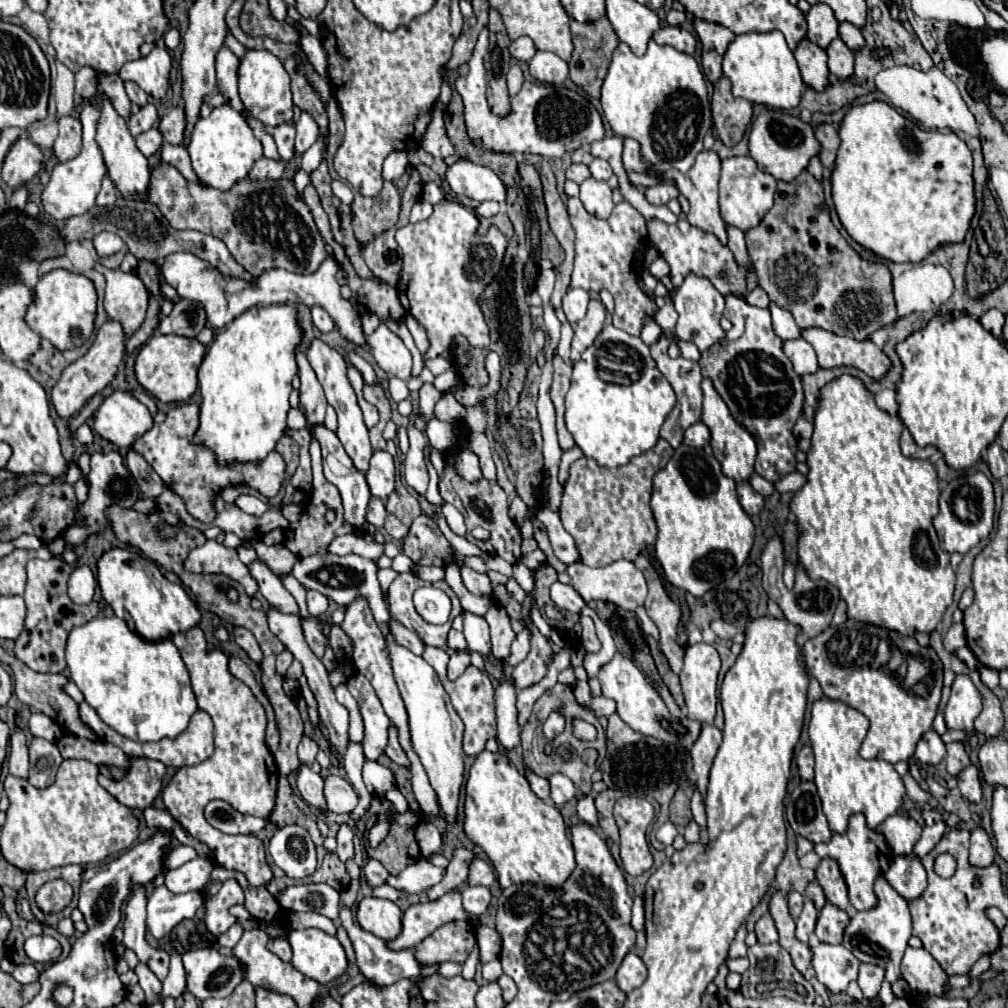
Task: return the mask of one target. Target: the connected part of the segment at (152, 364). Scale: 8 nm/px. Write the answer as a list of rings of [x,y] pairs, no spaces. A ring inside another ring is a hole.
[[[155,334],[151,340],[143,344],[135,358],[135,376],[137,382],[151,392],[157,400],[169,404],[169,402],[185,402],[189,400],[197,390],[197,370],[203,362],[205,346],[197,342],[195,338],[183,338],[183,336],[163,336]]]

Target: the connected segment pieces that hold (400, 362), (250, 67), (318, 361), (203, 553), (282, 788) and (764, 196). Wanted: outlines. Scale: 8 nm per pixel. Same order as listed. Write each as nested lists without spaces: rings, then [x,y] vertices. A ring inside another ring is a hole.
[[[381,324],[371,336],[367,336],[367,344],[381,370],[401,380],[411,378],[411,352],[403,344],[403,340],[393,334],[385,324]]]
[[[247,48],[245,56],[239,62],[237,76],[239,76],[239,96],[255,118],[259,118],[269,128],[275,128],[275,126],[291,120],[291,116],[293,116],[291,79],[285,72],[281,60],[275,54],[271,54],[267,50]]]
[[[313,340],[309,352],[307,352],[307,358],[311,362],[311,368],[315,370],[323,390],[325,390],[325,396],[327,396],[327,402],[335,408],[337,416],[339,416],[339,428],[337,428],[337,436],[341,440],[341,444],[345,446],[345,452],[349,454],[349,458],[353,460],[353,464],[361,470],[361,472],[367,472],[369,468],[369,458],[371,458],[371,444],[369,444],[369,434],[367,434],[367,426],[363,424],[363,414],[361,414],[361,408],[357,404],[357,398],[355,398],[355,392],[347,380],[347,364],[345,364],[345,358],[331,346],[327,346],[325,342],[321,340]]]
[[[205,543],[203,546],[193,549],[184,568],[188,572],[211,572],[211,574],[223,574],[231,580],[237,580],[247,596],[255,596],[255,580],[251,580],[251,574],[247,572],[247,566],[241,564],[234,548],[227,548],[220,543]]]
[[[285,776],[279,778],[279,788],[277,788],[277,804],[271,814],[271,822],[281,828],[285,824],[299,824],[309,830],[315,846],[323,846],[323,840],[327,838],[327,826],[321,818],[317,818],[311,808],[301,800],[301,796],[293,794],[289,782]]]
[[[735,156],[723,160],[721,180],[719,180],[719,206],[721,218],[727,224],[735,224],[739,230],[747,230],[759,224],[759,220],[773,206],[773,196],[777,190],[777,180],[771,174],[765,174],[757,168],[755,160],[749,156]]]

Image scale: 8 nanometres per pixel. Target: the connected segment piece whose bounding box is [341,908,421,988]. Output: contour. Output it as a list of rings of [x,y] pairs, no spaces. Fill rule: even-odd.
[[[341,908],[341,924],[347,928],[347,934],[351,938],[351,944],[355,948],[355,958],[357,958],[357,966],[359,966],[359,972],[365,976],[367,982],[371,982],[373,986],[377,988],[383,988],[383,986],[391,986],[395,984],[397,980],[401,978],[415,978],[419,972],[421,972],[421,964],[415,960],[413,956],[413,950],[391,950],[385,940],[365,932],[363,928],[359,928],[357,924],[353,924],[353,916],[351,916],[351,910],[347,908]]]

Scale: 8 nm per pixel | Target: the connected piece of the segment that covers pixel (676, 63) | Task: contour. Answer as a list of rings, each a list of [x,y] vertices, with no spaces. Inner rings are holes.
[[[655,40],[649,42],[643,56],[635,56],[625,42],[619,42],[619,46],[613,50],[609,72],[601,86],[601,106],[611,130],[625,138],[637,140],[643,148],[643,158],[657,172],[667,172],[669,168],[687,172],[687,168],[691,168],[695,162],[695,156],[703,150],[703,136],[711,128],[707,82],[697,60],[671,46],[659,46]]]

